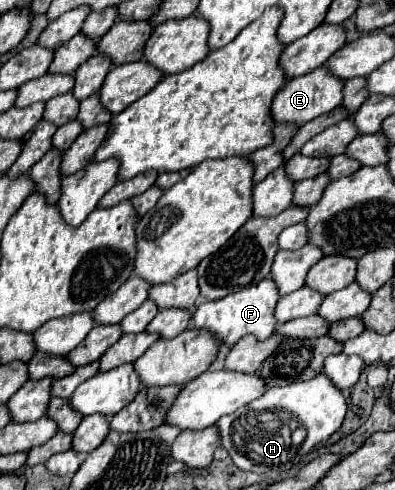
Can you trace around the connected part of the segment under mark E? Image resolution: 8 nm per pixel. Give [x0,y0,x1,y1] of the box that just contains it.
[271,67,343,127]

